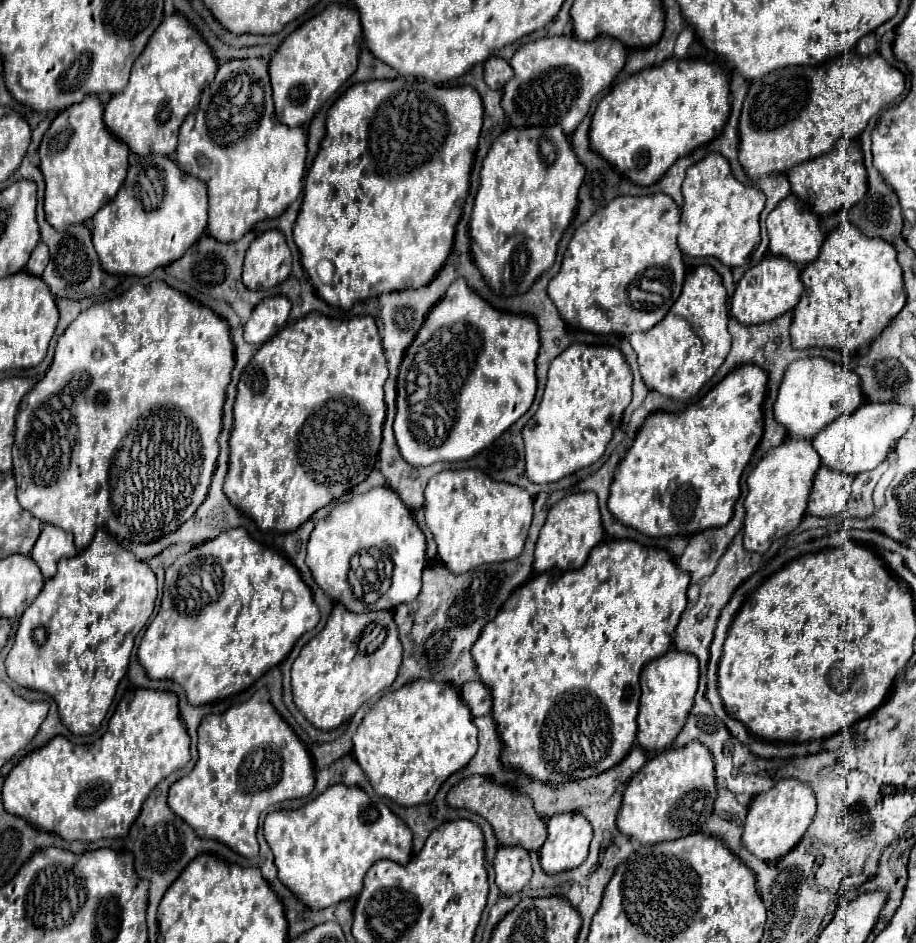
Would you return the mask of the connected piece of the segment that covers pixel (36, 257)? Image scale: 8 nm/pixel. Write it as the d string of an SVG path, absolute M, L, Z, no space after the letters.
M38 243L36 245L36 249L32 251L32 255L30 255L30 261L26 263L26 267L24 267L24 271L26 273L30 273L30 275L36 275L36 277L40 277L42 273L44 273L44 269L46 269L46 265L48 265L48 249L46 249L46 245L44 243Z

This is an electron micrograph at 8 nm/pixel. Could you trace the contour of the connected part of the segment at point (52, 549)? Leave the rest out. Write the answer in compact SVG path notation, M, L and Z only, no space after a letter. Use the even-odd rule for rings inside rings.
M44 525L34 549L32 559L40 567L44 579L50 579L56 573L56 563L60 557L74 557L74 537L72 533L58 529L54 525Z

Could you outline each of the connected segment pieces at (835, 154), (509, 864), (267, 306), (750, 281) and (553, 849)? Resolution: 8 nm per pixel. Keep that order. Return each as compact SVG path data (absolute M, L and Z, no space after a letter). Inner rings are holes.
M842 139L840 145L826 155L820 155L816 159L796 165L792 171L788 171L788 181L792 185L794 195L810 203L816 215L826 215L838 209L848 209L854 203L858 203L868 191L868 177L866 177L860 145L850 139ZM812 193L814 193L814 203L812 203Z
M500 847L494 857L494 873L502 895L520 893L532 877L528 851L522 847Z
M282 295L260 301L244 325L244 339L252 345L266 343L286 325L288 313L290 313L290 301Z
M766 255L758 265L748 269L744 277L738 281L736 291L730 299L730 313L742 323L742 325L760 325L768 323L796 307L804 291L804 285L800 281L800 269L786 261L784 257Z
M560 813L548 821L548 839L540 849L540 865L548 875L576 869L588 857L592 825L580 813Z

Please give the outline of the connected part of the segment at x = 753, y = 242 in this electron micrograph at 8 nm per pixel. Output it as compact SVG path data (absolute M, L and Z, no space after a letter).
M710 153L686 171L682 185L684 205L678 233L678 249L690 257L716 257L728 267L740 267L760 243L760 213L766 197L756 187L740 183L720 153Z

